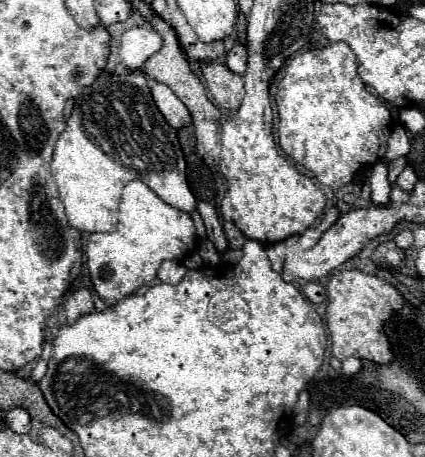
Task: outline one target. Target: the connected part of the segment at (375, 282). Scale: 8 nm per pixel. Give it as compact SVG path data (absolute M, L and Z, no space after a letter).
M359 269L335 273L327 283L327 327L331 333L333 355L339 361L347 357L359 357L373 363L393 361L393 349L383 325L393 313L403 313L409 306L397 287L375 275L363 273Z

